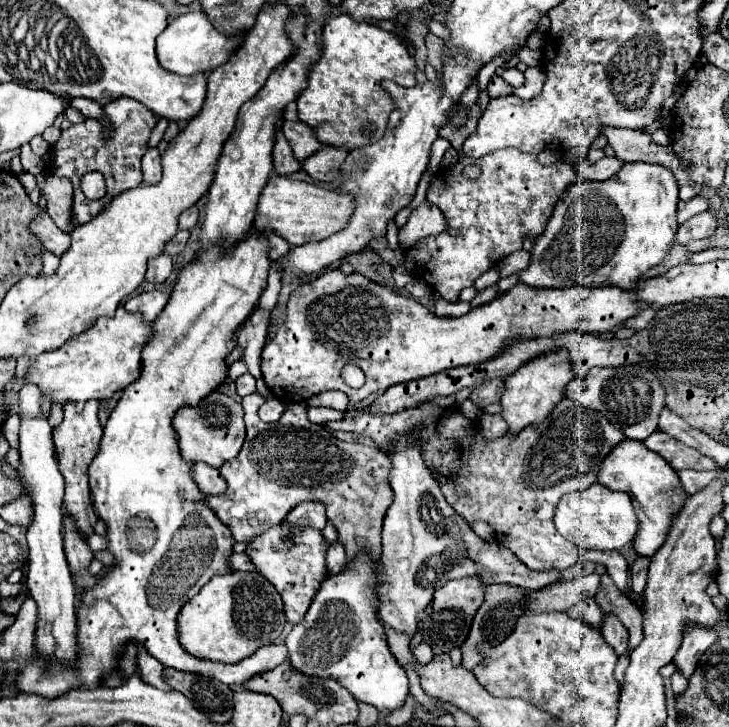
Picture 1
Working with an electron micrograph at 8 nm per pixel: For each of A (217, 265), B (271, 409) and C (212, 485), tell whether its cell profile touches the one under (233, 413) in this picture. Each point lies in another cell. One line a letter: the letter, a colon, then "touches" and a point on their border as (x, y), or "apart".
A: touches (176, 430)
B: apart
C: touches (208, 464)

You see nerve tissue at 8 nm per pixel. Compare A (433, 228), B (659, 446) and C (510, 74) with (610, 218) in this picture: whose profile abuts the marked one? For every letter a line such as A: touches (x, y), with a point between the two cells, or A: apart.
A: apart
B: apart
C: apart

